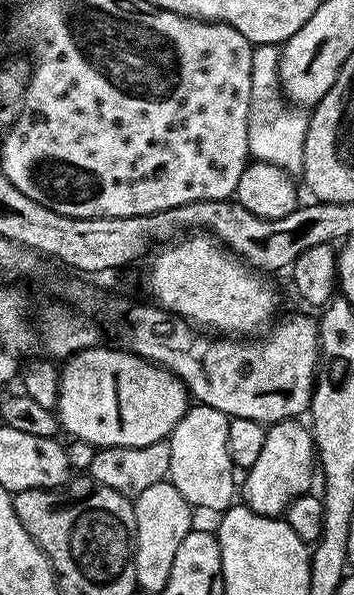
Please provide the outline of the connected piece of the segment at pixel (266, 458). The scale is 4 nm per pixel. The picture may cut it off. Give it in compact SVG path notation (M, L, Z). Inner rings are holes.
M299 418L277 422L267 428L265 446L257 462L246 469L244 480L242 477L242 503L262 516L282 517L296 498L312 491L311 475L316 475L316 472L315 439L311 437L310 427Z

